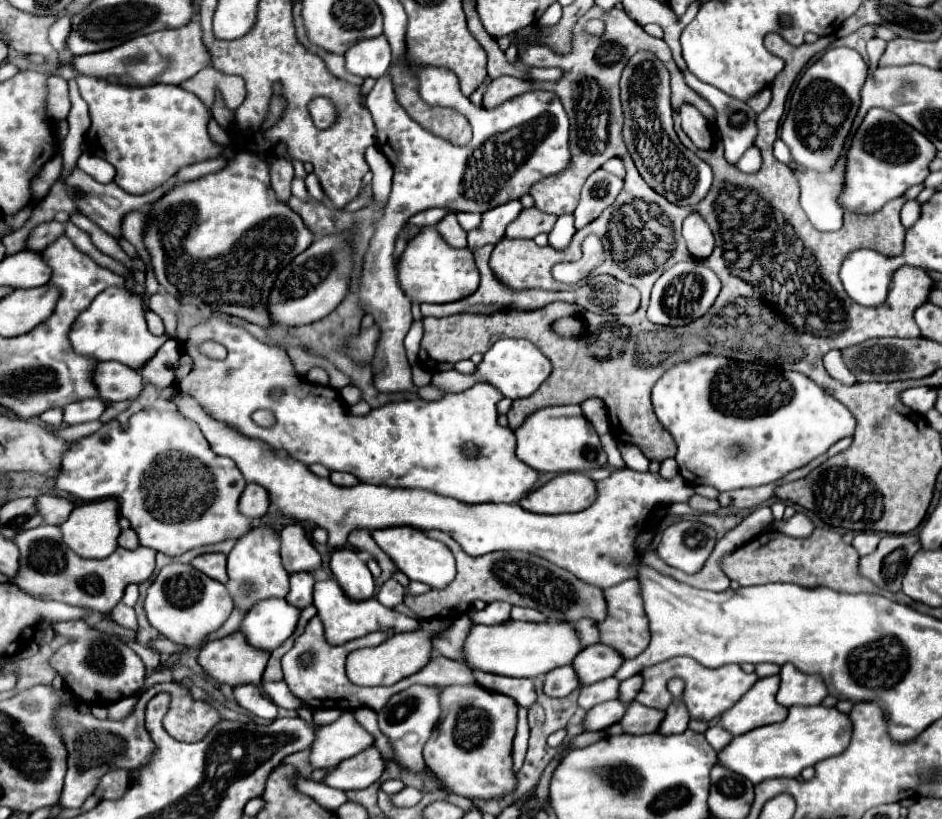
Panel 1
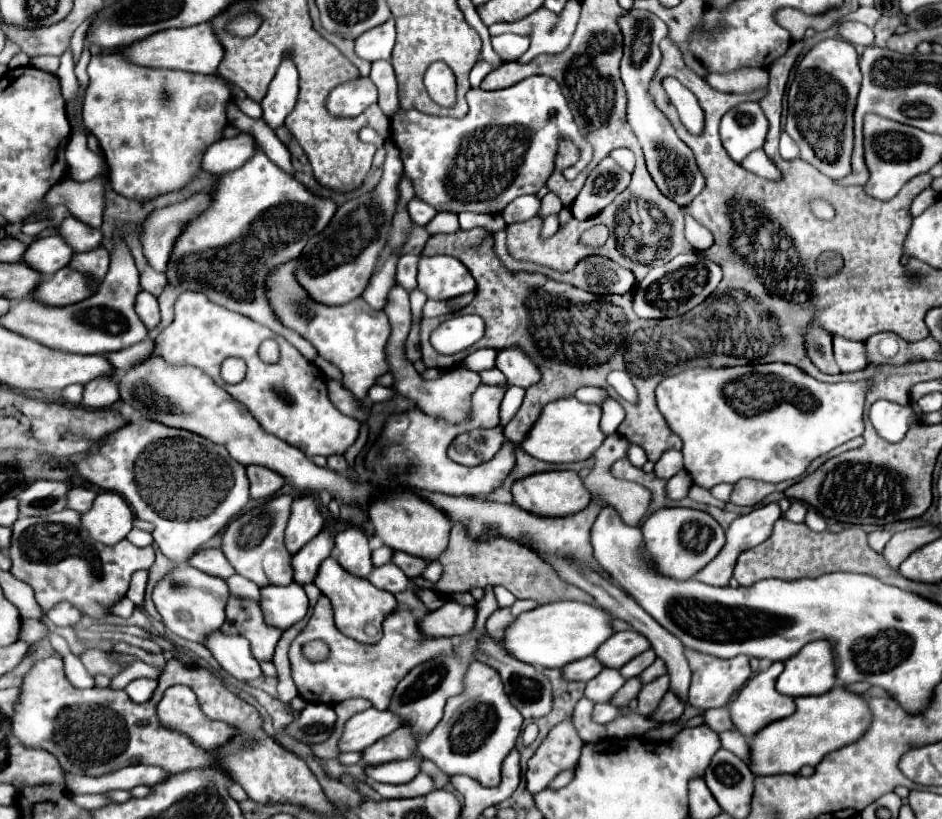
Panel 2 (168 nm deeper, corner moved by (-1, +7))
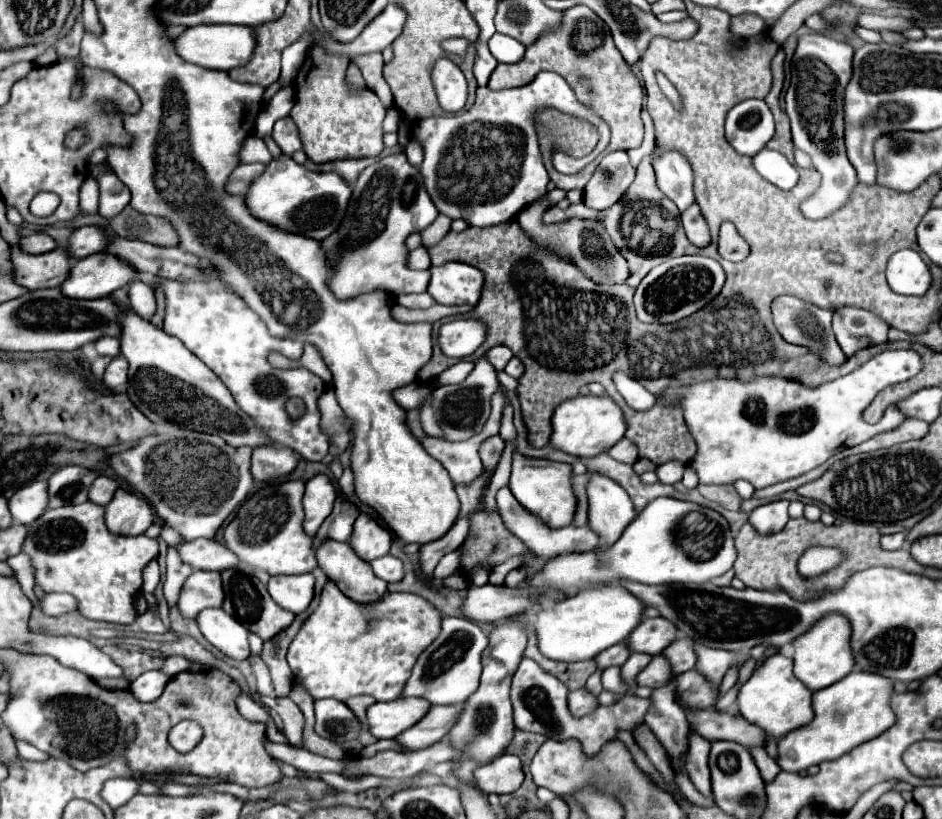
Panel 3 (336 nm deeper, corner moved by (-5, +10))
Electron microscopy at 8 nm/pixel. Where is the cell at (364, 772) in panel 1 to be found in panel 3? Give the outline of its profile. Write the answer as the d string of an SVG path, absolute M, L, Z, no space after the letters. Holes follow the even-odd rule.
M449 704L449 706L431 706L427 716L417 722L411 730L405 730L397 736L397 740L407 746L409 750L427 748L439 740L443 740L449 730L455 726L463 704Z

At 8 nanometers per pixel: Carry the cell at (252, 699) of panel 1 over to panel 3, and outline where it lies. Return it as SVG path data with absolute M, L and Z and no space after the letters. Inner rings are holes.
M207 608L197 616L197 624L203 636L221 650L225 656L243 660L249 658L249 642L247 642L247 628L241 626L235 618L231 618L221 608Z

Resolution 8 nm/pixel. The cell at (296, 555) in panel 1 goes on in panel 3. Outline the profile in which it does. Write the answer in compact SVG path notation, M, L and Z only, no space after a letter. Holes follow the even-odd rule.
M317 474L307 482L303 496L303 508L305 508L303 528L307 530L307 534L311 536L317 534L323 520L331 514L337 494L339 494L337 488L325 474Z

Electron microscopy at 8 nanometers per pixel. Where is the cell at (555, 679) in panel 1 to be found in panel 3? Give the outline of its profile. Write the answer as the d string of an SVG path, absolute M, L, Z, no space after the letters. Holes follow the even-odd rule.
M623 642L619 646L611 646L611 650L605 650L595 660L599 662L599 668L609 668L609 666L623 666L629 656L631 656L631 650Z

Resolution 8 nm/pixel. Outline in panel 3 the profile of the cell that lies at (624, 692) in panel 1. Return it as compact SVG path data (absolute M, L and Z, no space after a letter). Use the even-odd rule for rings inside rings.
M685 636L685 638L675 640L667 650L663 650L663 656L669 658L675 674L687 672L687 670L691 670L695 666L697 654L695 654L695 648L693 646L695 646L695 642Z

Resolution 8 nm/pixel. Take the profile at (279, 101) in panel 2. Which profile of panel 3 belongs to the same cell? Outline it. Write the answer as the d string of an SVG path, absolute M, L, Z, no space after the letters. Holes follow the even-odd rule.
M303 34L297 42L293 42L291 46L287 46L283 50L283 66L281 66L281 84L283 86L291 86L293 80L295 80L295 74L297 70L301 68L303 60L305 60L305 52L307 52L307 46L311 44L313 40L313 34Z

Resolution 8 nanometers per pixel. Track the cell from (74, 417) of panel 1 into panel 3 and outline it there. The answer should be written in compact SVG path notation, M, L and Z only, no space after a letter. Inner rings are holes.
M119 354L111 360L111 364L107 366L105 370L105 376L103 376L103 382L109 390L117 390L121 388L123 384L127 384L127 360Z

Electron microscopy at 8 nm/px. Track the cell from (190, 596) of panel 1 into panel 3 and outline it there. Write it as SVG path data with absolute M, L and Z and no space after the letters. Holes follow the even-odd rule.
M193 572L183 584L177 608L185 618L197 618L205 608L221 608L223 586L217 572Z

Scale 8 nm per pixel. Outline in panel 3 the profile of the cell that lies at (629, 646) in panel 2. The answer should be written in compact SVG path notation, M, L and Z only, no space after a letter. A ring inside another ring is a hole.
M645 618L627 638L627 646L631 652L645 652L645 654L661 654L673 640L677 638L677 628L671 620L659 618Z

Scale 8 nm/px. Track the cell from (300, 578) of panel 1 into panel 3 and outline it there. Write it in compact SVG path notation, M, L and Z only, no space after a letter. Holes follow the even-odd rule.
M339 496L335 502L333 512L327 516L327 520L321 524L319 534L315 536L315 548L323 538L335 538L335 540L349 540L353 532L353 524L361 512L353 502Z

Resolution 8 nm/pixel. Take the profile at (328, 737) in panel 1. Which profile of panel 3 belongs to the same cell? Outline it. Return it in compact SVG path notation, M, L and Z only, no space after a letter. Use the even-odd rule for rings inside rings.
M397 698L391 702L375 702L367 710L369 732L377 738L395 738L397 734L419 722L431 704L425 698Z

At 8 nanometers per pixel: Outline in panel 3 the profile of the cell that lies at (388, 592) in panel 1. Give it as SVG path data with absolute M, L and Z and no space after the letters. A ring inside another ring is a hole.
M391 554L373 560L371 566L373 566L375 576L379 576L379 578L385 580L385 582L399 582L399 580L403 578L403 574L405 574L403 562L401 562L399 558L391 556Z

